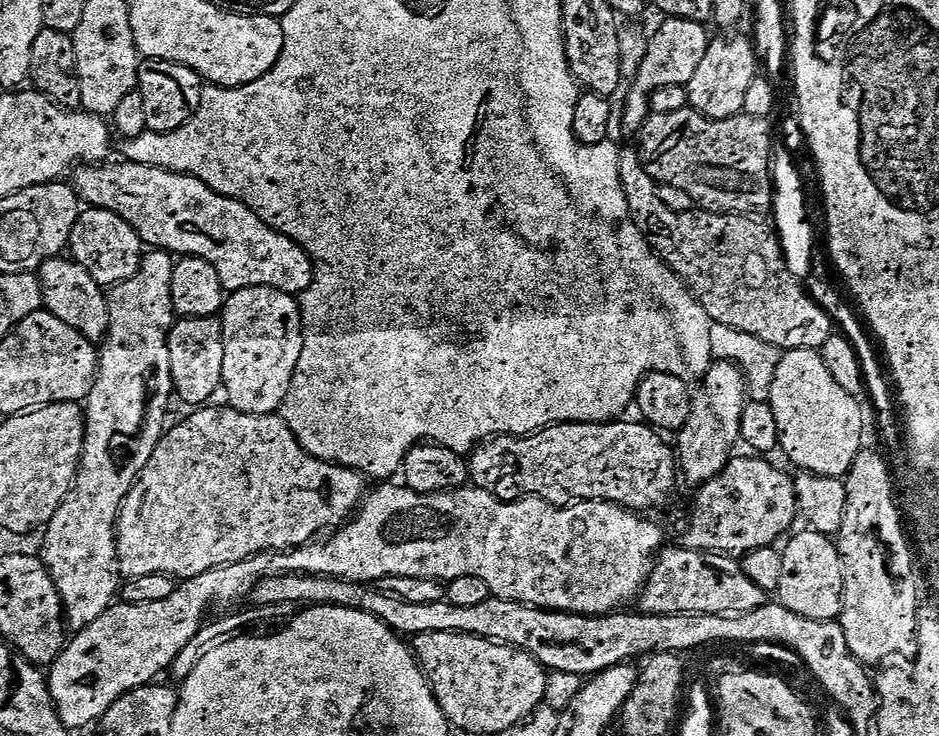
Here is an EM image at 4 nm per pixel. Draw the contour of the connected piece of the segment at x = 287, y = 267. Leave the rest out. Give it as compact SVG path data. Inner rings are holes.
M246 205L240 207L240 248L204 248L197 257L218 270L218 278L228 294L243 288L270 287L300 296L312 285L315 276L315 265L308 252L289 236L266 226Z

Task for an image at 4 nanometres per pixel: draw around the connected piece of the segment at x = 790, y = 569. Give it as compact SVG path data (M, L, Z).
M803 530L788 545L780 557L778 602L786 610L811 620L836 620L844 608L844 571L840 549L835 539L821 532Z

